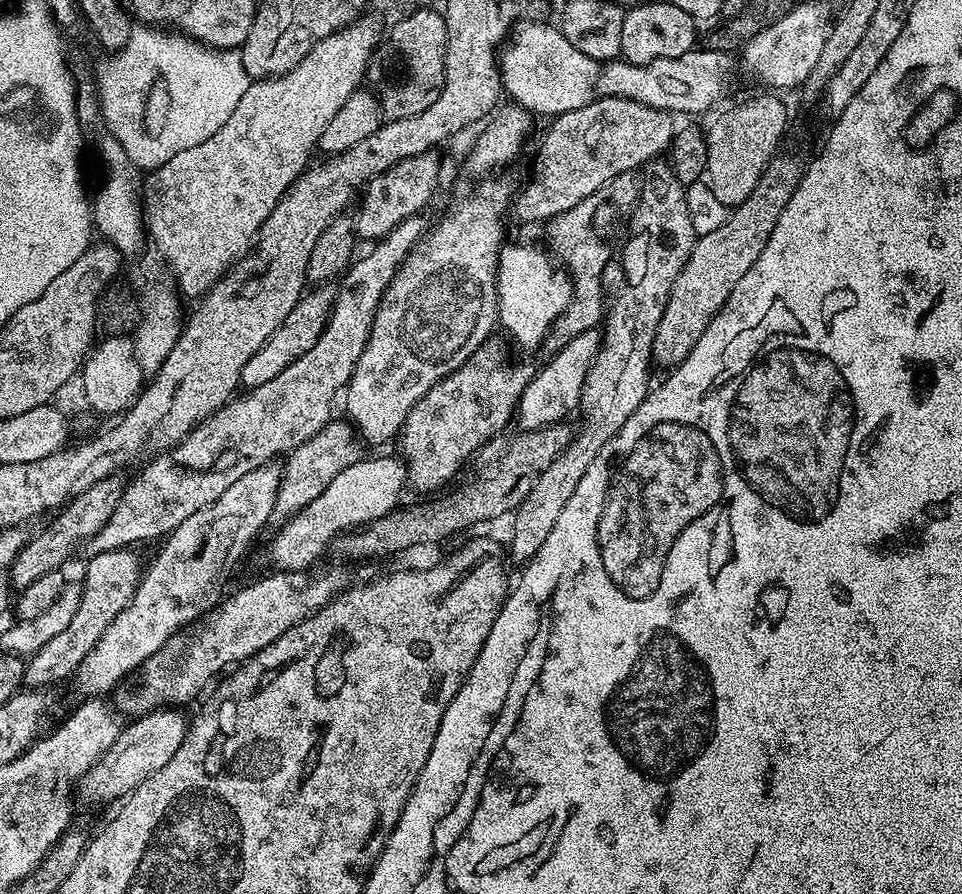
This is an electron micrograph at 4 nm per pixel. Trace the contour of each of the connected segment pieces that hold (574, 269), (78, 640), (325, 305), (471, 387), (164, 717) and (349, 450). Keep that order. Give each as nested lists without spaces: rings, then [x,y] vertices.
[[[637,171],[623,172],[604,184],[594,194],[584,198],[577,206],[553,216],[545,223],[546,240],[552,246],[555,257],[566,264],[572,281],[571,303],[545,336],[544,348],[554,353],[568,345],[578,334],[596,328],[606,312],[606,299],[602,288],[602,276],[612,256],[614,242],[624,217],[631,215],[639,203],[642,180]]]
[[[131,547],[115,548],[105,552],[95,553],[92,561],[84,568],[84,580],[80,590],[78,602],[78,614],[62,630],[62,634],[54,634],[46,646],[42,646],[37,652],[27,657],[24,665],[23,687],[28,690],[44,690],[47,684],[56,684],[59,680],[75,677],[78,666],[94,646],[102,634],[106,634],[106,628],[110,626],[122,610],[131,604],[136,588],[140,584],[142,575],[142,563],[135,556]]]
[[[316,286],[305,291],[294,306],[294,310],[290,310],[290,314],[286,314],[286,322],[282,322],[282,326],[278,326],[278,330],[274,330],[274,334],[270,334],[270,338],[264,343],[262,350],[258,350],[258,354],[254,354],[254,358],[250,358],[250,362],[246,362],[246,366],[242,366],[240,383],[245,389],[251,390],[262,386],[262,382],[270,382],[270,378],[282,374],[282,370],[286,370],[286,366],[290,366],[295,360],[302,358],[302,354],[306,354],[306,350],[310,350],[314,346],[314,342],[318,342],[318,338],[324,332],[324,327],[328,324],[328,316],[332,312],[334,292],[333,289],[330,289],[331,287],[328,286]]]
[[[498,336],[488,337],[462,367],[426,390],[424,397],[410,410],[399,430],[398,441],[399,455],[406,461],[411,487],[432,493],[443,489],[443,484],[454,479],[460,467],[495,432],[513,423],[520,395],[532,379],[534,368],[528,364],[506,364],[509,345],[505,344]]]
[[[175,707],[148,712],[145,716],[135,717],[132,725],[121,727],[118,738],[110,750],[106,750],[100,761],[78,782],[78,796],[88,804],[108,804],[111,800],[120,802],[133,792],[146,778],[158,774],[174,754],[178,754],[178,746],[182,746],[184,734],[188,730],[189,721],[184,720],[183,711]]]
[[[336,418],[322,430],[318,430],[314,438],[302,442],[302,446],[287,453],[282,464],[272,520],[283,522],[295,516],[298,510],[302,510],[310,502],[314,502],[314,498],[318,498],[318,494],[322,494],[322,490],[326,490],[326,486],[334,482],[337,474],[342,474],[346,466],[354,466],[354,462],[362,459],[360,447],[362,447],[362,441],[356,429],[347,419]]]

